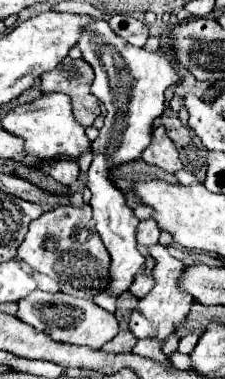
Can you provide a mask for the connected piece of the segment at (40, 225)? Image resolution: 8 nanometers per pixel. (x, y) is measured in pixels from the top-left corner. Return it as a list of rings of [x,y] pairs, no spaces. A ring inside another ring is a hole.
[[[64,205],[34,219],[18,247],[18,257],[34,271],[52,277],[62,293],[80,299],[94,301],[94,295],[106,291],[106,283],[110,283],[110,255],[106,255],[106,247],[94,231],[90,205]]]

